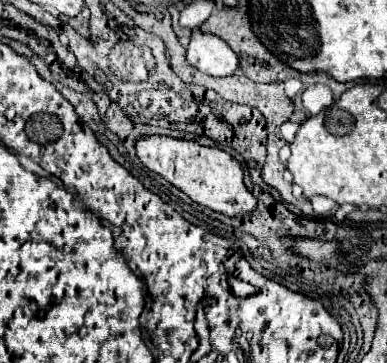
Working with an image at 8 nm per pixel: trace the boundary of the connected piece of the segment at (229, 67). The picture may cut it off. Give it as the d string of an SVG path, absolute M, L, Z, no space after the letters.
M198 28L192 32L192 40L186 52L188 62L208 76L232 76L240 60L236 52L214 34L202 34Z

